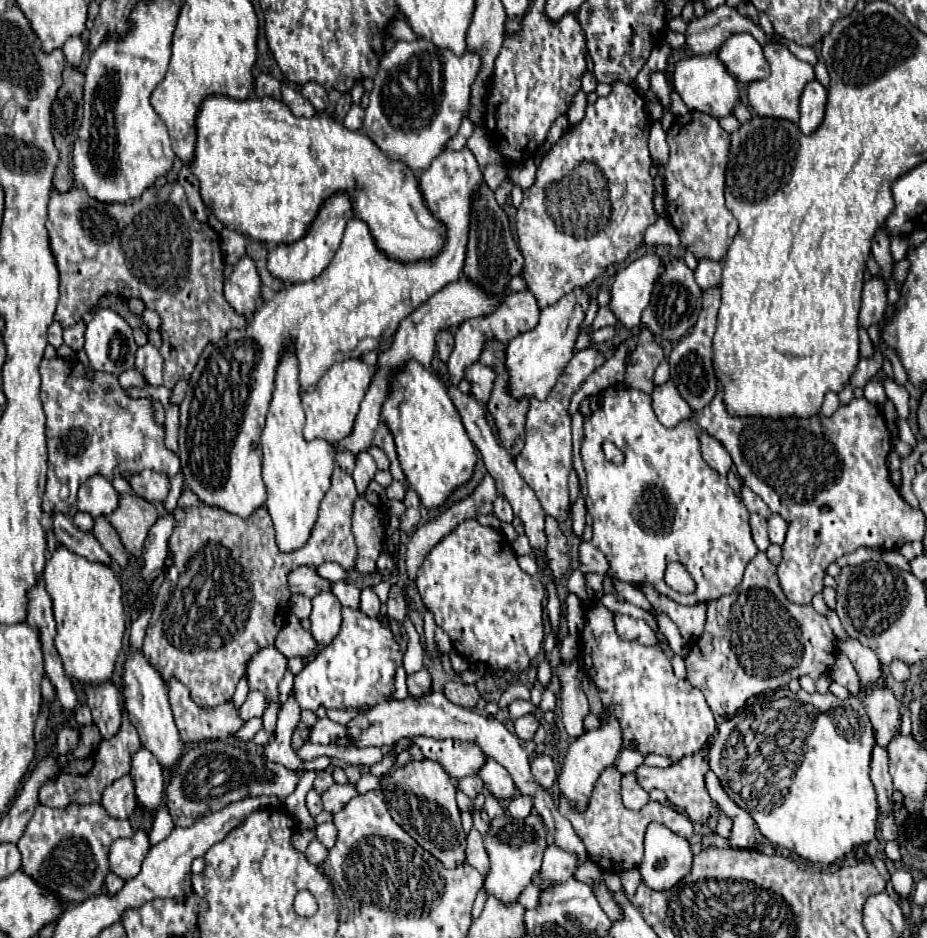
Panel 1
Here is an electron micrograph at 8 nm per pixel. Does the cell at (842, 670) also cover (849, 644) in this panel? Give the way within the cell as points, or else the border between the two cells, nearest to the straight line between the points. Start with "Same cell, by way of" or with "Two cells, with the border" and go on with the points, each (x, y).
Two cells, with the border (838, 652), (844, 653), (848, 657), (848, 660), (851, 661), (851, 663), (853, 664), (853, 667), (855, 668), (857, 675), (859, 676), (862, 693)

